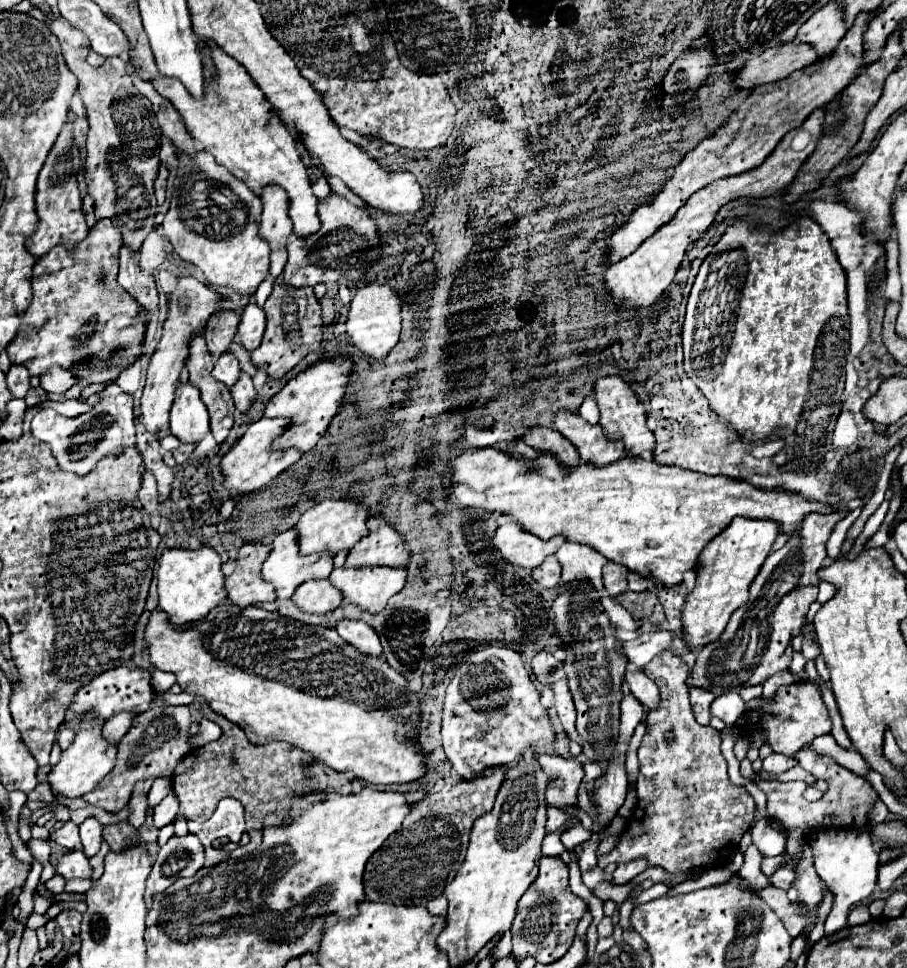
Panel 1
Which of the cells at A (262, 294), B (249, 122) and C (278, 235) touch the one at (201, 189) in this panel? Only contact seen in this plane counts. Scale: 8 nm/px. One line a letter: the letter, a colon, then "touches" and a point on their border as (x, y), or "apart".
A: touches (260, 283)
B: touches (230, 172)
C: touches (263, 238)

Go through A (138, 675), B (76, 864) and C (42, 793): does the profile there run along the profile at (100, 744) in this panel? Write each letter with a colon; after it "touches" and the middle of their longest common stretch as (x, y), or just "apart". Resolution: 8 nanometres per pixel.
A: touches (94, 715)
B: apart
C: touches (50, 787)

